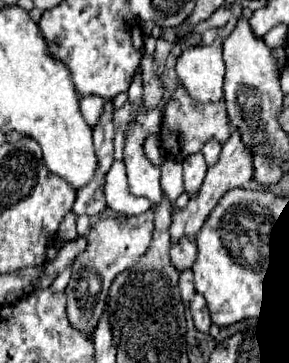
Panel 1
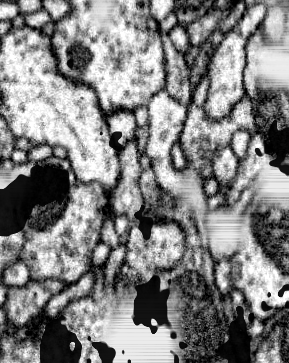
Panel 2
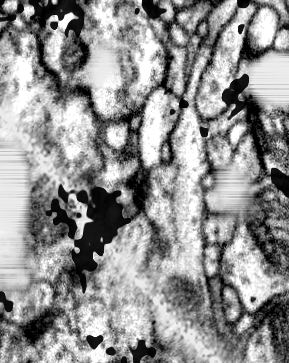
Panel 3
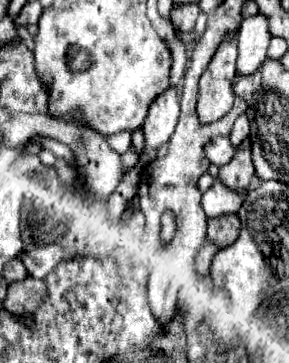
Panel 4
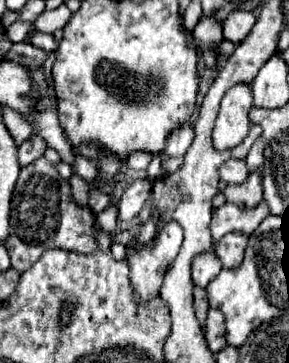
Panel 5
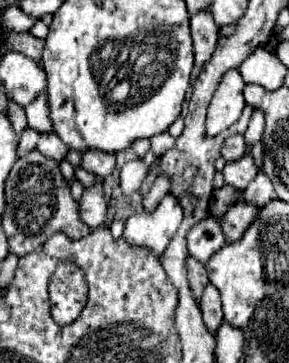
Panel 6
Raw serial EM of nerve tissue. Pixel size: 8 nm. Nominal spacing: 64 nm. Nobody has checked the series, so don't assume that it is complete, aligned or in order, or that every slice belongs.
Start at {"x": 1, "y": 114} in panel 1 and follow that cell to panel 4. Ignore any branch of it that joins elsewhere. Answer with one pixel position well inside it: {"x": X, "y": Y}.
{"x": 21, "y": 91}

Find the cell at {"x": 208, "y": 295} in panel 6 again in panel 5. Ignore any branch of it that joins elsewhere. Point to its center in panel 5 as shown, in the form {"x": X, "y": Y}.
{"x": 215, "y": 327}

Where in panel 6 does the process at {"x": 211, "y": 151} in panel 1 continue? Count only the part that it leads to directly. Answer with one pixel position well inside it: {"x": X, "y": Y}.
{"x": 257, "y": 126}

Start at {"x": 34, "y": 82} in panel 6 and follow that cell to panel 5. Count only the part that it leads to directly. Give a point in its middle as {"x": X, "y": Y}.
{"x": 10, "y": 86}

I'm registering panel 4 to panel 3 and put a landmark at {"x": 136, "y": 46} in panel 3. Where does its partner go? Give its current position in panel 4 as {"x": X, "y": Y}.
{"x": 135, "y": 48}

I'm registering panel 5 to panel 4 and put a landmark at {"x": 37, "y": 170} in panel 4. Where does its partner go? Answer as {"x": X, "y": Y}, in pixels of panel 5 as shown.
{"x": 50, "y": 171}

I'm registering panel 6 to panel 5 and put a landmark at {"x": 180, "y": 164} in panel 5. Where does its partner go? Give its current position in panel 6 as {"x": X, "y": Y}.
{"x": 176, "y": 145}

